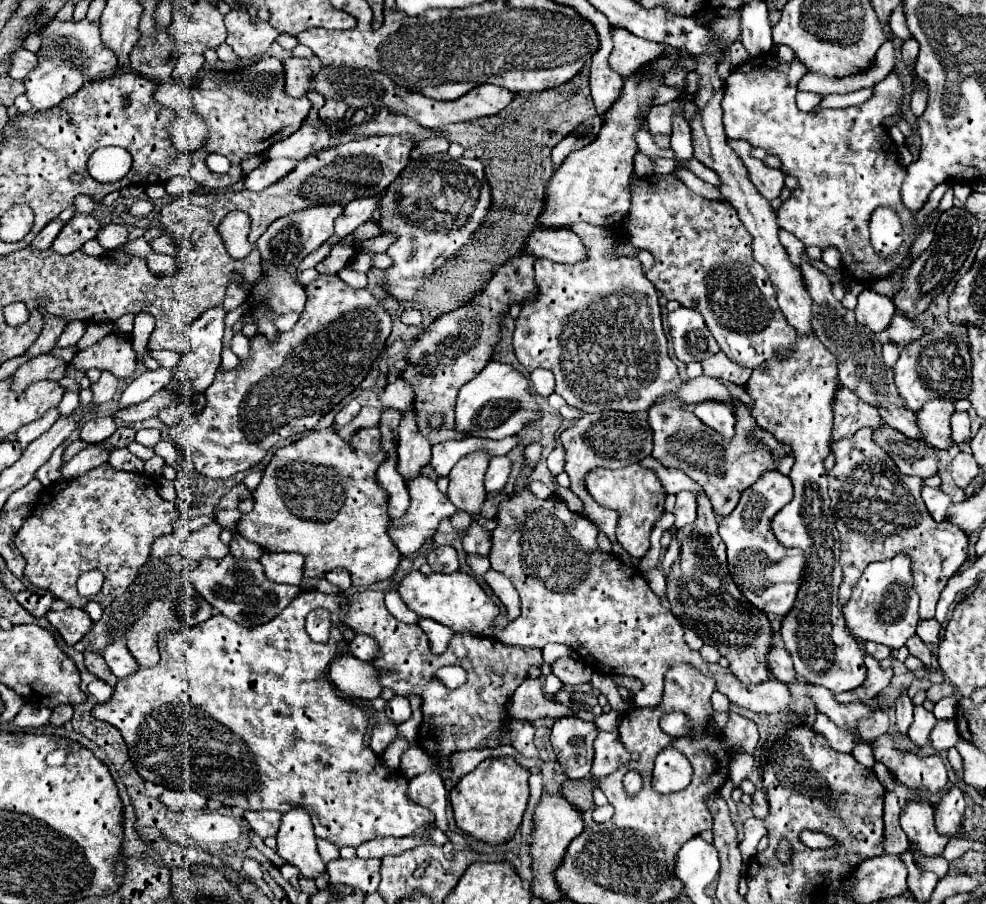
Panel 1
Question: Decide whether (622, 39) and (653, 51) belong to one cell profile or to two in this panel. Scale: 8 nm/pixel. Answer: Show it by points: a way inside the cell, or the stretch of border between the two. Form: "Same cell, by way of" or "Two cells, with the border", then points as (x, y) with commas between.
Same cell, by way of (643, 48)

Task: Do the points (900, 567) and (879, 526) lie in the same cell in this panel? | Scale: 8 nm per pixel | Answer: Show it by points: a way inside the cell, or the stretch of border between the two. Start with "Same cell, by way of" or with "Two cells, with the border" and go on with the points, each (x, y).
Two cells, with the border (860, 576), (864, 573), (866, 566), (872, 562), (891, 560), (899, 555), (908, 556), (913, 564), (915, 591), (918, 593), (919, 602)

